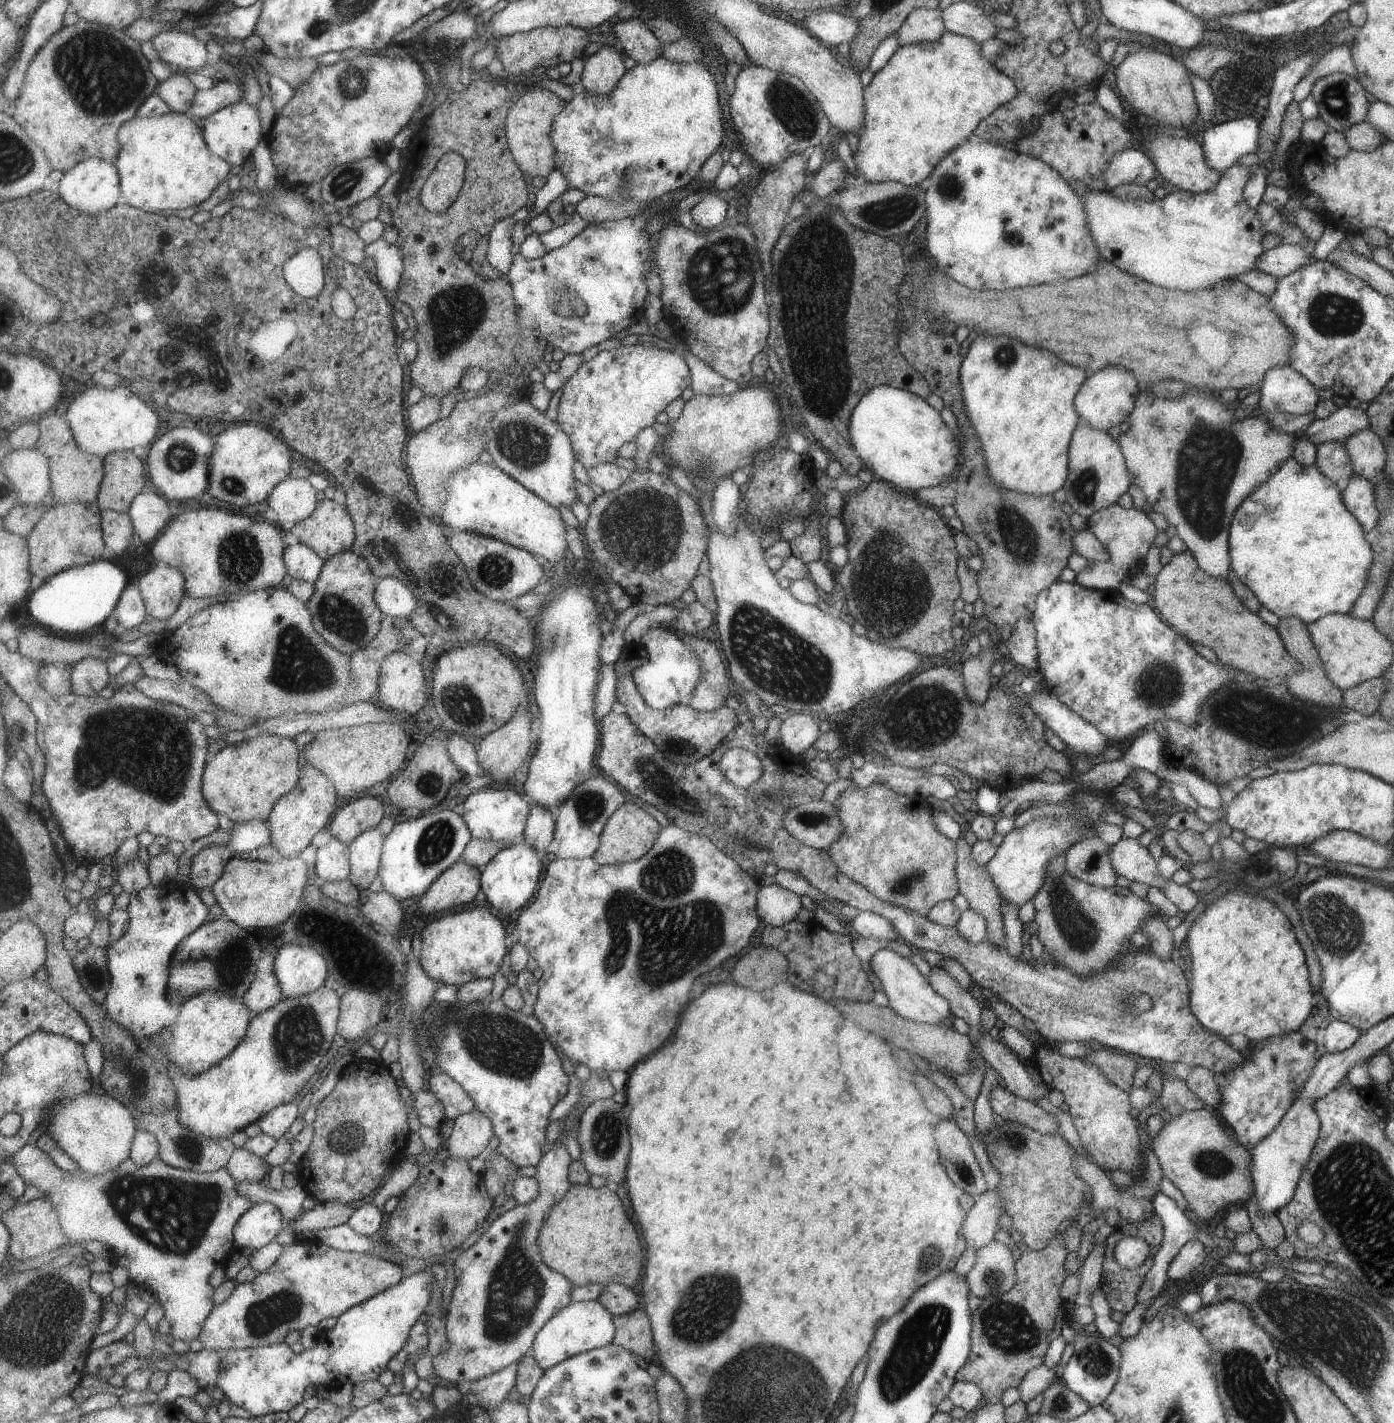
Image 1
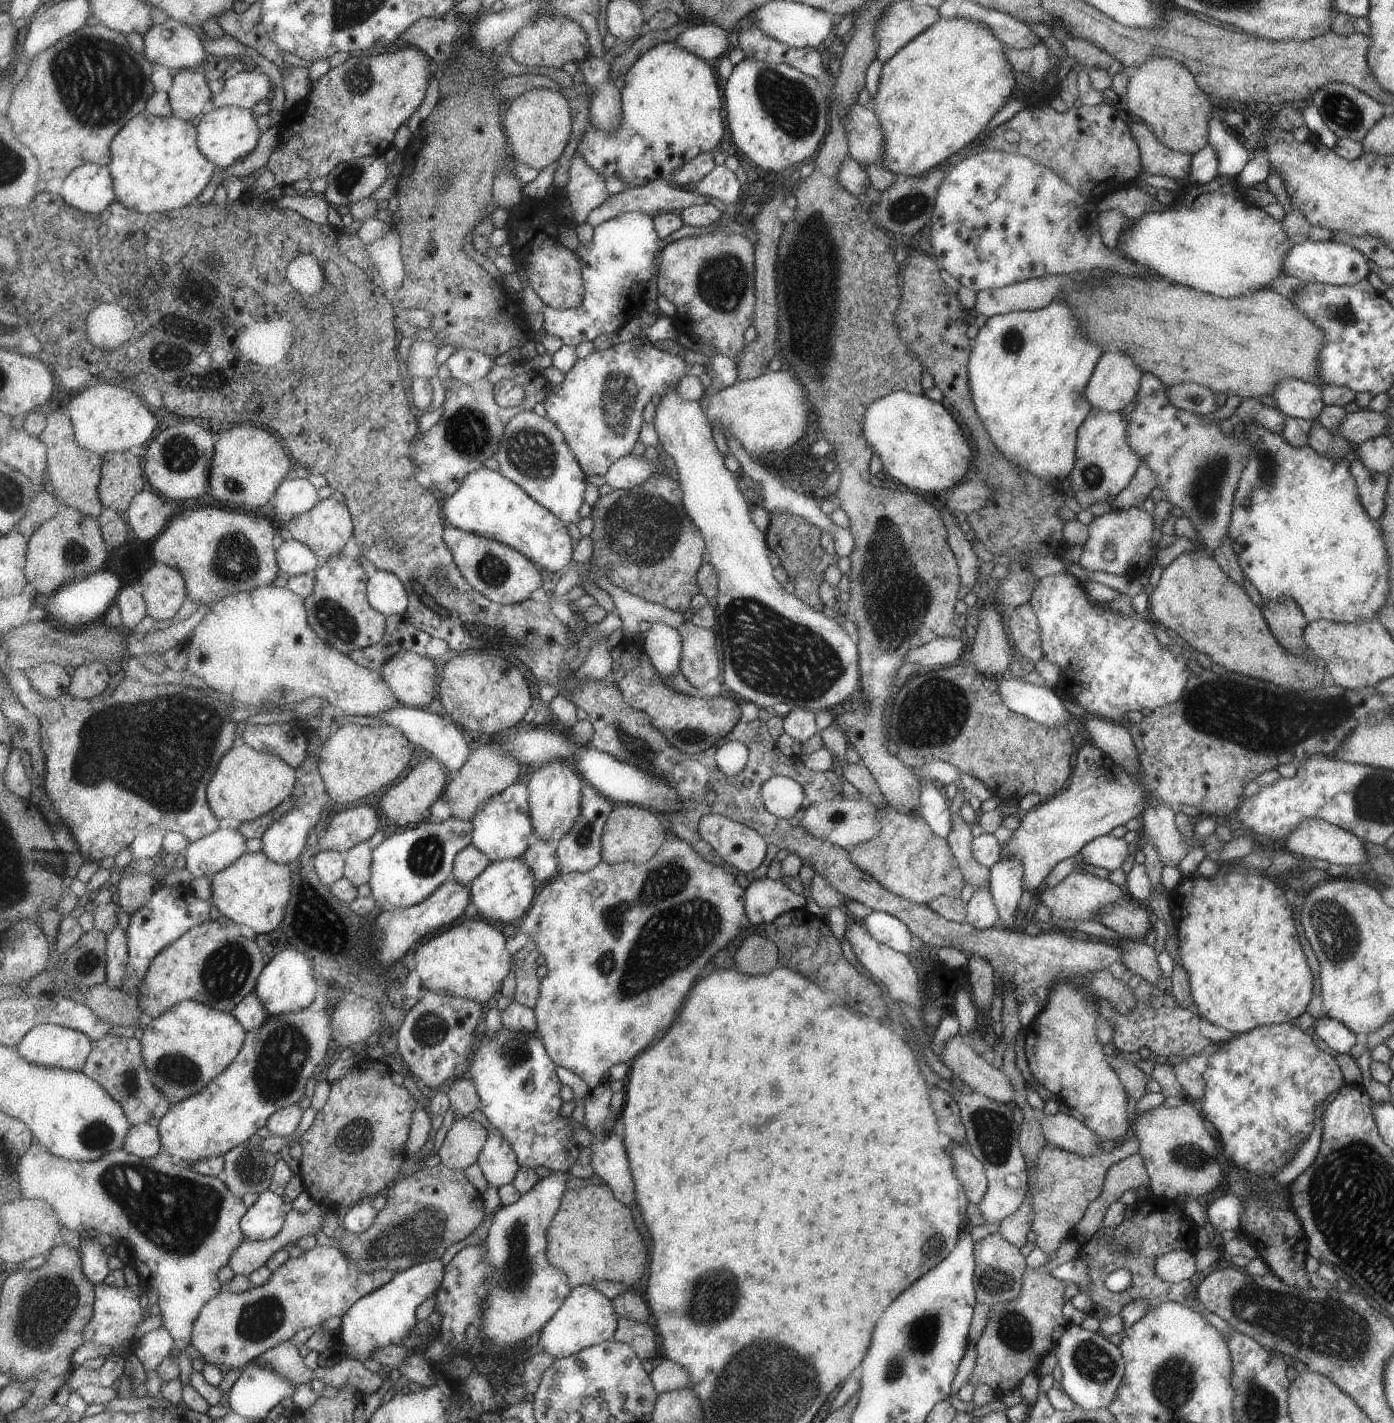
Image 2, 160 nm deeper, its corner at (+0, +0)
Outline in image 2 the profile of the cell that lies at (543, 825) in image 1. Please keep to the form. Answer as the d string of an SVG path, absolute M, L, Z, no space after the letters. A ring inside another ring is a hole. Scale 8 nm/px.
M535 839L531 848L524 854L523 860L533 869L536 886L549 882L561 872L557 849L545 841Z

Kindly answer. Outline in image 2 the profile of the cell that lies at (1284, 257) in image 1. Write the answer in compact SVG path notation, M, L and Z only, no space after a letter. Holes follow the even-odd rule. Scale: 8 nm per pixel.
M1300 239L1284 258L1282 274L1294 276L1305 283L1321 283L1324 285L1354 285L1362 281L1369 274L1367 258L1363 254L1347 244L1334 243L1332 241L1305 241Z

